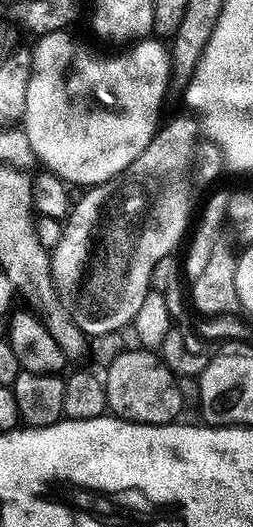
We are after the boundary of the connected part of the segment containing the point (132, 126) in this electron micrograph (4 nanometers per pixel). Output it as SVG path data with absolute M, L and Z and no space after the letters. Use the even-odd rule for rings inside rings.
M64 30L38 35L35 40L37 45L32 45L33 68L29 72L29 81L27 82L27 106L25 107L23 131L31 142L31 150L48 171L56 174L58 178L64 180L70 186L76 186L76 184L92 186L112 180L127 166L131 166L131 162L135 162L135 158L139 158L139 154L143 154L143 150L147 150L147 142L151 142L151 138L157 133L158 127L163 120L161 108L163 109L165 104L165 91L168 88L168 80L170 78L170 49L166 45L161 45L164 43L160 39L148 38L138 40L132 46L118 51L121 52L118 56L96 56L87 45L80 44L71 33L73 32Z

